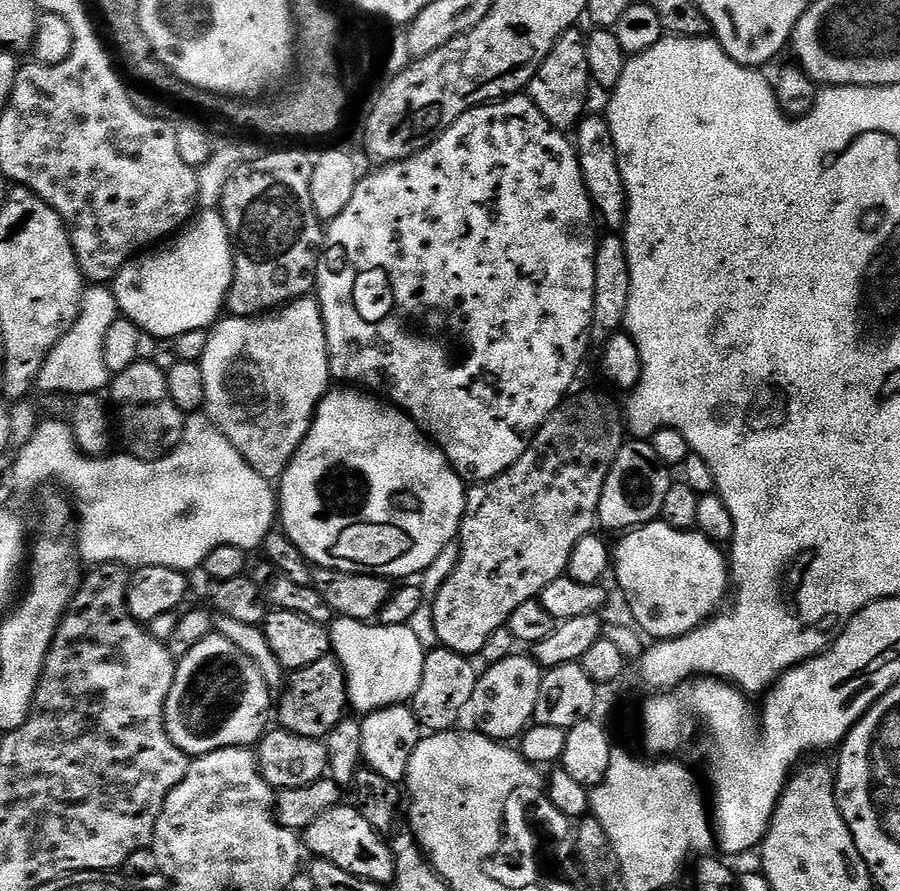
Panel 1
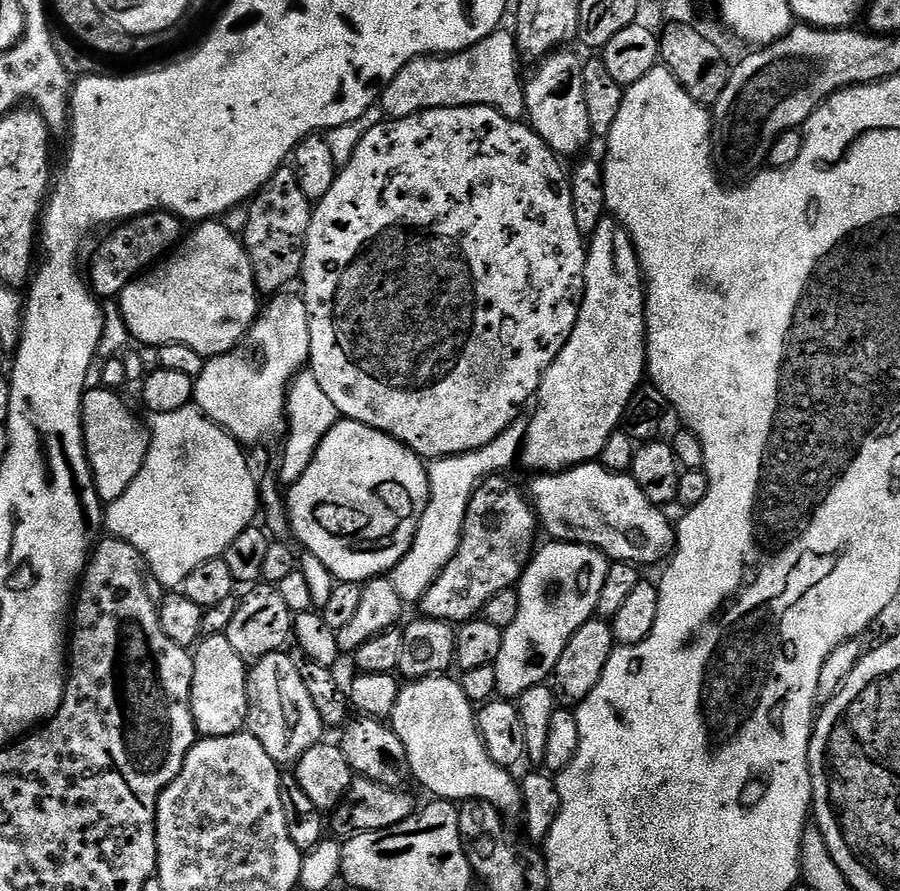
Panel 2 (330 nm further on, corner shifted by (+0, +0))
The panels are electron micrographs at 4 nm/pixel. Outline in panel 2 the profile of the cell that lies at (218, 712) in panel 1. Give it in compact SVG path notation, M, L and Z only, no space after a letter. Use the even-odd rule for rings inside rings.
M227 635L204 636L195 645L194 682L192 683L192 713L197 733L201 737L229 736L241 731L248 722L249 665L230 646Z

